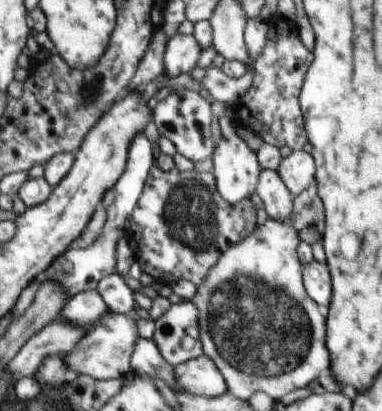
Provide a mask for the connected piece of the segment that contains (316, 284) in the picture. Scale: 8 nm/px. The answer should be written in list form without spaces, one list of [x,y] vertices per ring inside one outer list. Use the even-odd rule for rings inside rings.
[[[315,260],[310,261],[307,265],[302,266],[303,287],[307,291],[307,295],[317,305],[328,307],[331,299],[331,278],[330,268],[326,263],[319,263]]]

